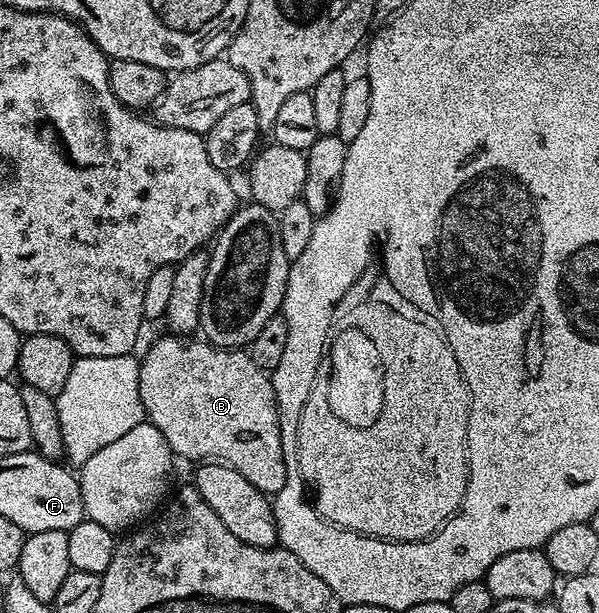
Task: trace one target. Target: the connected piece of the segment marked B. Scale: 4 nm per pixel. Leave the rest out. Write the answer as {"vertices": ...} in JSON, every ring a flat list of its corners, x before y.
{"vertices":[[164,334,142,356,138,390,147,423,162,430,162,438,166,438,179,459,181,456,184,460,195,462,229,464,259,492,275,494,282,490,282,486,286,486,286,462,282,458,280,423,269,373,262,371,247,351,216,348,203,338,191,340,181,339,175,334]]}

